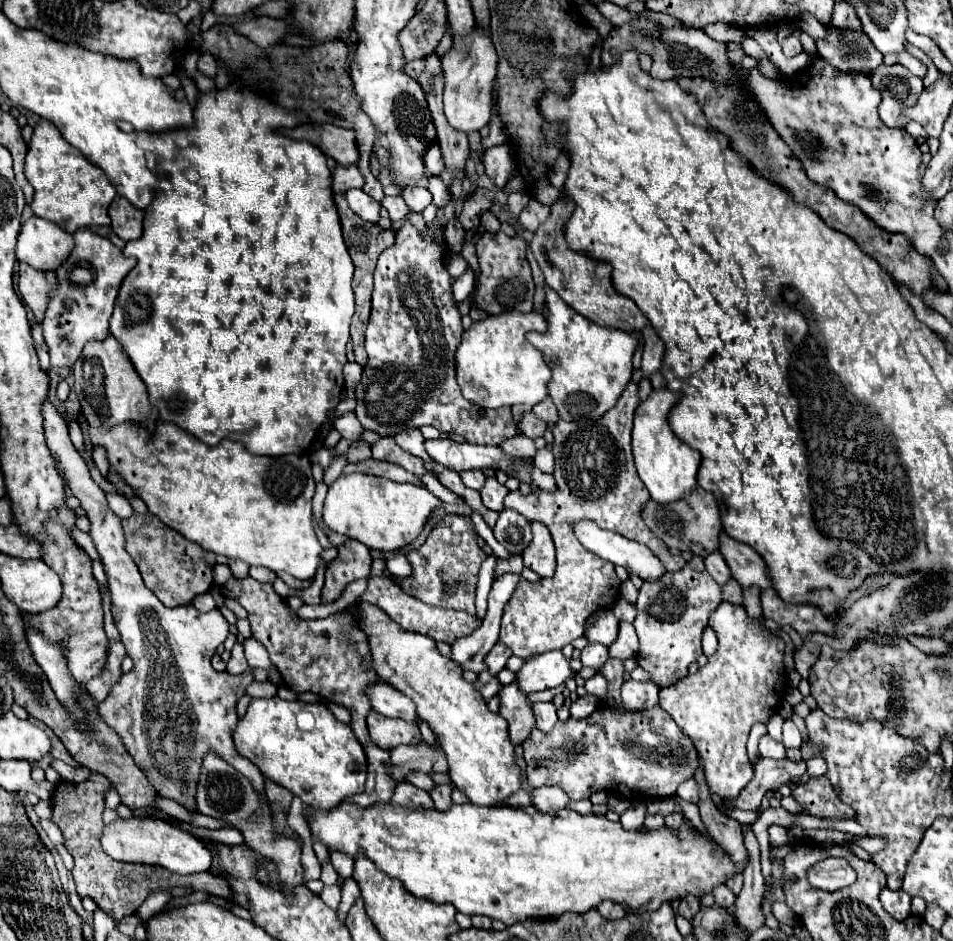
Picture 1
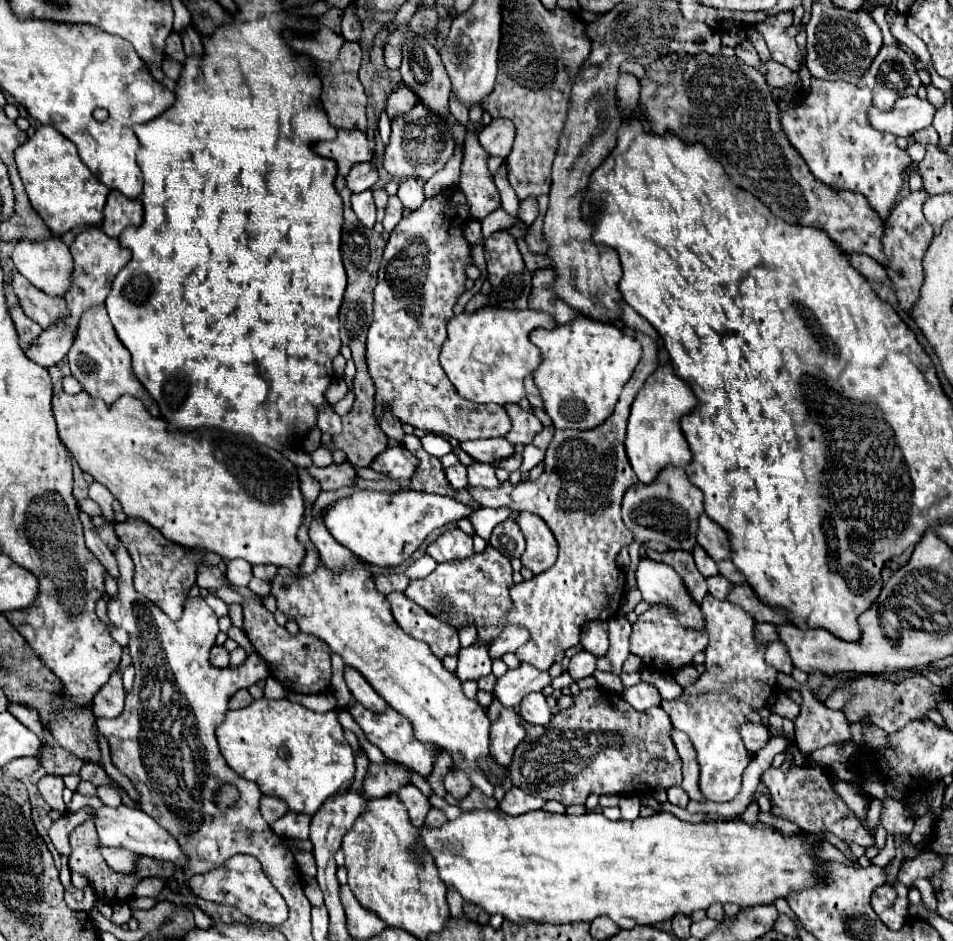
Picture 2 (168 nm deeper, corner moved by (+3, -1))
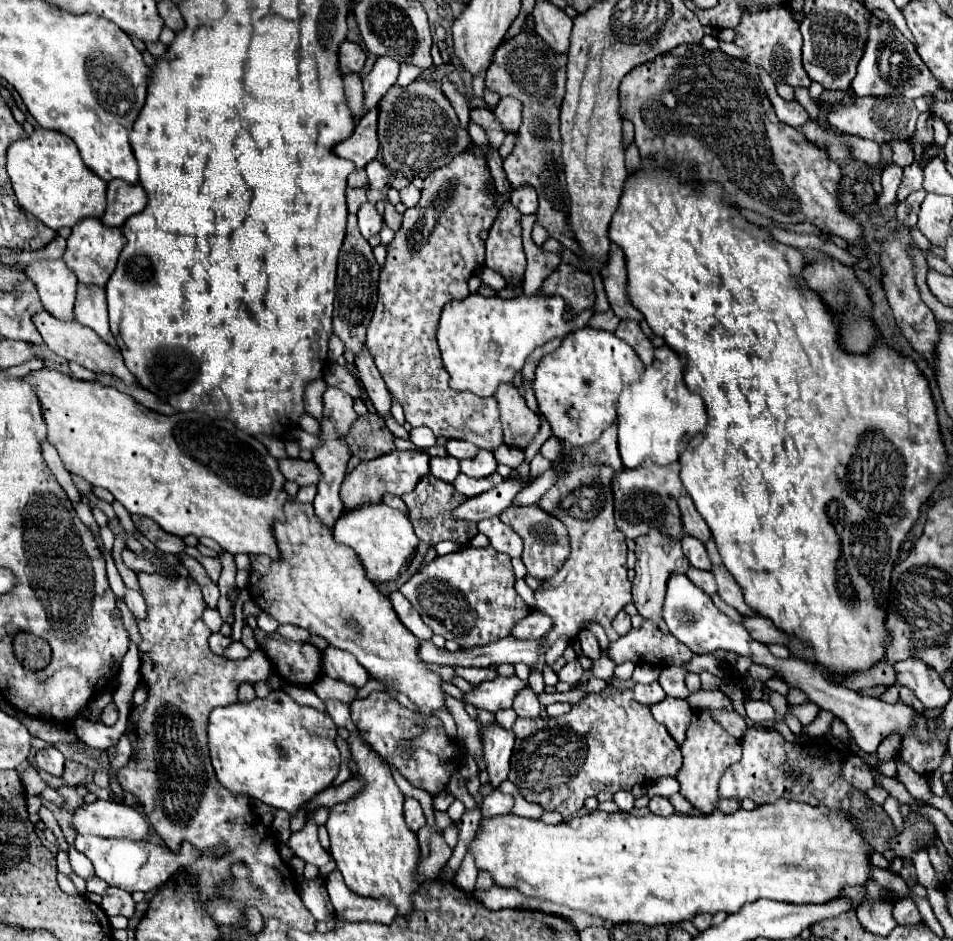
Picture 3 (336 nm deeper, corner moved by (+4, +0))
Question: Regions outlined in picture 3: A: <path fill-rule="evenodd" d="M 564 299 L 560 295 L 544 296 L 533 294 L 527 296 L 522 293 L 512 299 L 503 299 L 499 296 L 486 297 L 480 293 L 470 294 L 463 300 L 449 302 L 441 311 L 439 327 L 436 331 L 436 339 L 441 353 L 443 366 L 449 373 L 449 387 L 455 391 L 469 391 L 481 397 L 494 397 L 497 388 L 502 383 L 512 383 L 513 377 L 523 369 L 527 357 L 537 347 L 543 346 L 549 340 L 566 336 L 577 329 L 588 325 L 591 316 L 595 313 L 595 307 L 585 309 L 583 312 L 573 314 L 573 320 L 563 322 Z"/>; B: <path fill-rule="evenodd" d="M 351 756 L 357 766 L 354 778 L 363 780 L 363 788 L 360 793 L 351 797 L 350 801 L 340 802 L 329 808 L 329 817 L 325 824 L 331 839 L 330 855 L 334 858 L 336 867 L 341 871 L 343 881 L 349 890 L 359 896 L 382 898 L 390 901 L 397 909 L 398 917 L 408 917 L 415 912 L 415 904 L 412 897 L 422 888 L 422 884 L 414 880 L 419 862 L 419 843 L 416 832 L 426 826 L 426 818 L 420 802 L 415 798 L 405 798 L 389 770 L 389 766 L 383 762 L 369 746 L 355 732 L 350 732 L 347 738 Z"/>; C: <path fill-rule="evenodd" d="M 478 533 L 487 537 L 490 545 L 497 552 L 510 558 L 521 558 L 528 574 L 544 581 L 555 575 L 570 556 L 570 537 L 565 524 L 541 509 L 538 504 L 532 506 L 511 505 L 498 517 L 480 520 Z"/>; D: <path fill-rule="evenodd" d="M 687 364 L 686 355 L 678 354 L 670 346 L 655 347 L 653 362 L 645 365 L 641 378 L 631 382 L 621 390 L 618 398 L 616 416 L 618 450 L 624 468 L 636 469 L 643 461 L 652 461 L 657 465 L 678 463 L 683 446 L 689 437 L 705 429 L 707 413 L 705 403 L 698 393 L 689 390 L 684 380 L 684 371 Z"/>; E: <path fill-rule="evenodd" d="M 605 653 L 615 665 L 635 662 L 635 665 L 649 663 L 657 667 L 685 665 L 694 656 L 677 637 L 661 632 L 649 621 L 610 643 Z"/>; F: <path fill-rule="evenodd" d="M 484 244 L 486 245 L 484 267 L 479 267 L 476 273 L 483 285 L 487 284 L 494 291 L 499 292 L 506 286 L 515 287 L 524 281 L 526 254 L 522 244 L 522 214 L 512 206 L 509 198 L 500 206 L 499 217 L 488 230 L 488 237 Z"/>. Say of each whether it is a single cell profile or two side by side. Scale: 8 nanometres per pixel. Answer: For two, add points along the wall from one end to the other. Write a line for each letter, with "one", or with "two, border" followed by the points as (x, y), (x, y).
A: one
B: two, border (405, 798), (402, 816), (406, 825), (415, 833)
C: two, border (497, 517), (522, 539), (523, 548), (521, 556)
D: one
E: one
F: two, border (484, 267), (494, 269), (505, 279), (508, 285)

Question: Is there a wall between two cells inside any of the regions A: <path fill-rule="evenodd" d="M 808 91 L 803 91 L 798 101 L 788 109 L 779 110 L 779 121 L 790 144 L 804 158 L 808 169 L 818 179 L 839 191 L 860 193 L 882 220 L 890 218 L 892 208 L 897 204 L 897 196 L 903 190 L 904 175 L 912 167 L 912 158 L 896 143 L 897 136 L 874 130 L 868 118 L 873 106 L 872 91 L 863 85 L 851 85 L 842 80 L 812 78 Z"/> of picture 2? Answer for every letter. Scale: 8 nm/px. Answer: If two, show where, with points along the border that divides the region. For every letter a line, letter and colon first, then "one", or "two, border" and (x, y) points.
A: one

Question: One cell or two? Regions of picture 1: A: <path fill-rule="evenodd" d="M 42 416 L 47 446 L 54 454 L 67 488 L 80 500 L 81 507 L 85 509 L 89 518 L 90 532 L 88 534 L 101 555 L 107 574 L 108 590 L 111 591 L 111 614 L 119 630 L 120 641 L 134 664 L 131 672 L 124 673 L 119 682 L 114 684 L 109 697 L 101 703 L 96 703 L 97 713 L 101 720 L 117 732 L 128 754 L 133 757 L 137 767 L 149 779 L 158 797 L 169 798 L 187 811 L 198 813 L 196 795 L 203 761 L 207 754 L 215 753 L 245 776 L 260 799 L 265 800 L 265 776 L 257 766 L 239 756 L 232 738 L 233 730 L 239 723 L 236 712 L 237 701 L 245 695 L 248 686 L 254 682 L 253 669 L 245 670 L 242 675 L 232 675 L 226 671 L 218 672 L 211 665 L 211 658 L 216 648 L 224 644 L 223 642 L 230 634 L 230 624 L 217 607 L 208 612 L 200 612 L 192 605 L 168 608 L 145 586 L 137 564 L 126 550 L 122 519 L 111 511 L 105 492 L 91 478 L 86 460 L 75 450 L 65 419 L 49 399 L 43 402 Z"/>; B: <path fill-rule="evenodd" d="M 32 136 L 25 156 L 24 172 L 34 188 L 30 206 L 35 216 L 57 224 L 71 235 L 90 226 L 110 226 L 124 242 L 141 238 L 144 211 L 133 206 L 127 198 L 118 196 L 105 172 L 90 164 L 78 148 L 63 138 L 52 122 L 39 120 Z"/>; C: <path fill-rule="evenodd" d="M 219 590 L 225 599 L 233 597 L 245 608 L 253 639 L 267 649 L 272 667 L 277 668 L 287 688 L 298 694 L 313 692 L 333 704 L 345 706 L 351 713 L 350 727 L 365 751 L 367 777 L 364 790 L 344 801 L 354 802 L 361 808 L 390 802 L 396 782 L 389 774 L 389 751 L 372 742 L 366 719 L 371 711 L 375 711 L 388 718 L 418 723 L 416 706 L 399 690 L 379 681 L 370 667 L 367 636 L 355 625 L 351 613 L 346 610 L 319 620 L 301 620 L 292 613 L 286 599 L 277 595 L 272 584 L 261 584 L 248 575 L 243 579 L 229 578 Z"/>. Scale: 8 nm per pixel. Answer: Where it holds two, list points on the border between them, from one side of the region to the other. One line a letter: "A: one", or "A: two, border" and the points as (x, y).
A: one
B: two, border (116, 194), (107, 209), (110, 225)
C: two, border (378, 679), (364, 691), (372, 710)

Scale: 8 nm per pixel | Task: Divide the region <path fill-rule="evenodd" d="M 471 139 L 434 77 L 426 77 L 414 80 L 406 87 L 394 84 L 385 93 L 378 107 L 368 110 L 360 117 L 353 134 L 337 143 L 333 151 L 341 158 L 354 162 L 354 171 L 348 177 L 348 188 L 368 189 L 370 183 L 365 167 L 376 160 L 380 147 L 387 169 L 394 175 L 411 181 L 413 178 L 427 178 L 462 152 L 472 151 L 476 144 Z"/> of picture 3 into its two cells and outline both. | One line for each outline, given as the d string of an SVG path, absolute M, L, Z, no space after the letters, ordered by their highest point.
M434 77L414 80L409 86L401 87L394 84L385 93L378 104L377 134L382 150L383 163L394 175L408 180L413 178L427 178L435 170L446 166L462 152L472 151L475 143L469 132L457 119L457 114Z
M378 109L368 110L359 121L356 121L353 134L333 148L336 155L354 162L354 171L348 177L348 188L368 189L370 187L365 167L372 160L376 160L375 157L380 150L377 121Z

